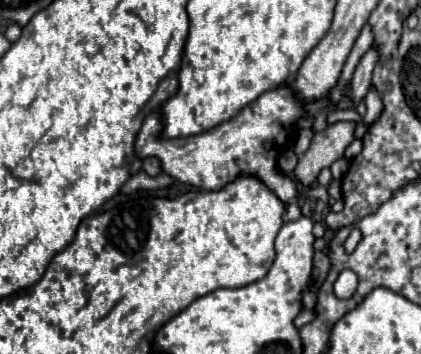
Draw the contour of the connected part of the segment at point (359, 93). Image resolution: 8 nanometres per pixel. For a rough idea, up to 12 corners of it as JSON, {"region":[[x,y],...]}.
{"region":[[376,43],[362,55],[354,79],[352,101],[370,89],[372,69],[378,63]]}

